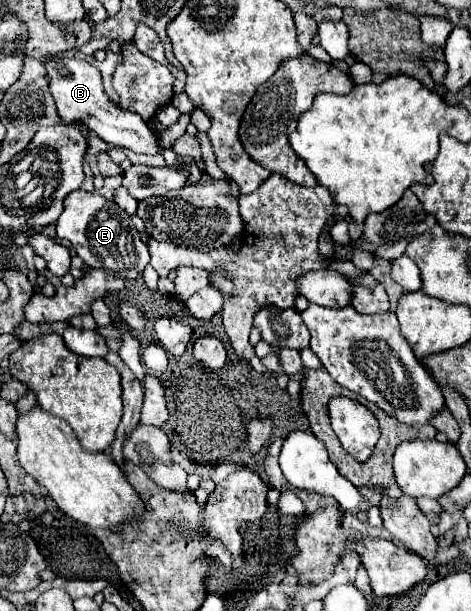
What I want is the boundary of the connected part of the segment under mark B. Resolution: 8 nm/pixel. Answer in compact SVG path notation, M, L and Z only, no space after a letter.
M60 60L60 64L48 64L46 68L50 78L50 94L54 96L64 122L76 122L86 130L94 132L106 144L118 146L122 150L132 150L136 154L150 156L164 152L164 146L160 146L160 136L154 134L138 114L120 108L106 96L98 68L94 68L86 60Z

